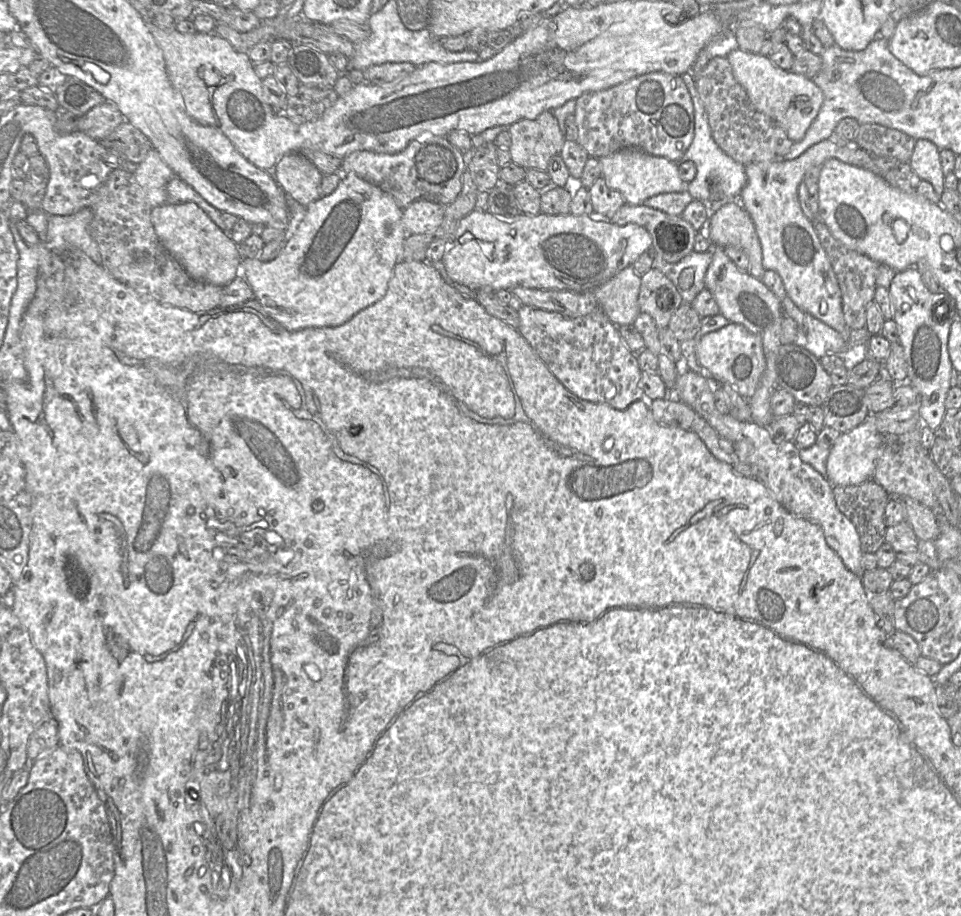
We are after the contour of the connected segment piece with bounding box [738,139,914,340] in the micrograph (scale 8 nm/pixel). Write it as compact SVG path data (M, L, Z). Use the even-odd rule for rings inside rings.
M826 139L812 145L795 159L746 165L747 181L738 198L753 221L761 244L765 270L773 270L781 277L787 296L801 310L827 324L847 340L851 330L844 320L841 290L813 223L801 209L798 188L811 167L822 166L827 160L836 158L882 176L889 184L901 190L914 190L907 179L897 178L893 169L889 171L879 168L872 156L861 148L840 146L835 140Z

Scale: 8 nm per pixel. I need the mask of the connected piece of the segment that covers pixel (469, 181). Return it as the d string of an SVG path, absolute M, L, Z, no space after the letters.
M465 152L464 161L466 169L462 176L462 190L456 200L445 207L445 217L455 220L461 220L473 210L475 210L478 186L474 181L473 174L470 170L470 163L473 152Z

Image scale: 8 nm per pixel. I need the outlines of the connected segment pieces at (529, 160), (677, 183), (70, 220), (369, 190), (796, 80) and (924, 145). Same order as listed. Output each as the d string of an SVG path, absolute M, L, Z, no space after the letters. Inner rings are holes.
M544 111L534 119L508 126L511 135L511 162L525 169L546 171L550 159L559 155L566 140L552 111Z
M635 147L620 149L598 160L601 177L604 178L607 186L619 191L625 202L630 205L642 205L652 196L669 192L685 192L688 188L688 182L682 180L679 175L679 162L648 154Z
M90 207L82 208L71 215L48 215L45 244L62 253L67 253L70 248L78 248L101 265L99 247L90 232L92 219Z
M342 173L341 181L331 194L306 206L304 218L299 223L296 232L286 242L280 254L268 262L262 262L258 258L242 258L240 276L243 276L250 285L254 299L283 328L290 331L300 331L309 328L336 327L348 322L359 312L374 305L384 297L396 264L403 260L404 242L408 236L409 234L403 225L403 209L398 206L391 195L359 178L354 173Z
M739 48L730 52L727 59L736 80L745 89L753 106L777 122L793 142L802 140L824 101L824 94L814 81L775 66L768 56Z
M918 139L908 162L912 170L922 179L930 182L940 197L945 189L945 175L940 161L940 149L927 139Z

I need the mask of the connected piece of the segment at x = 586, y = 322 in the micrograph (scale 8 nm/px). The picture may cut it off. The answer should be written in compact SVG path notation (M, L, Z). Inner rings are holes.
M522 305L518 309L518 315L517 331L539 355L549 370L575 396L591 403L607 404L618 410L624 410L633 402L644 398L641 388L642 370L637 354L628 349L618 332L618 326L609 321L602 310L582 317L569 318L558 312Z

